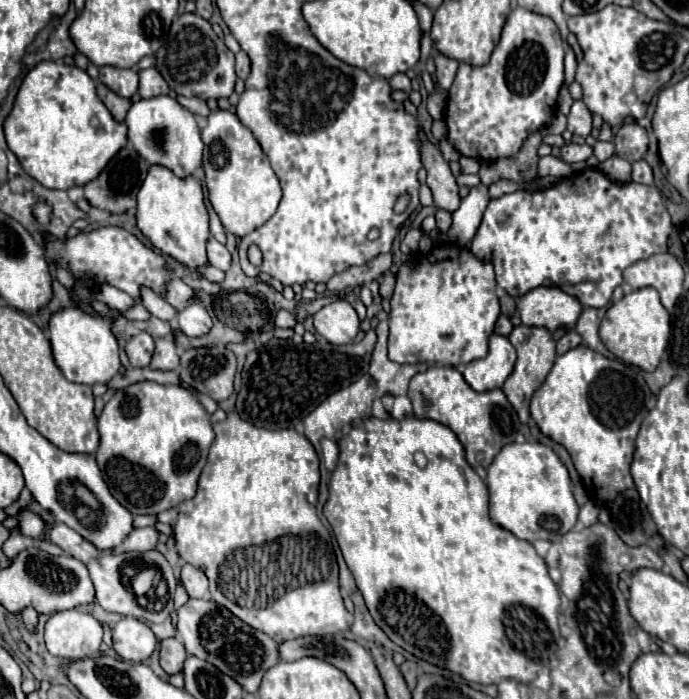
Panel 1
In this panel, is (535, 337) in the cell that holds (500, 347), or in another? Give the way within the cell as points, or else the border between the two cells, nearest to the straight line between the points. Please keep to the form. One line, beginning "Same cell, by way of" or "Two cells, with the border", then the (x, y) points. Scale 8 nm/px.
Two cells, with the border (501, 388), (512, 373), (517, 360), (516, 349), (508, 340), (508, 337)

